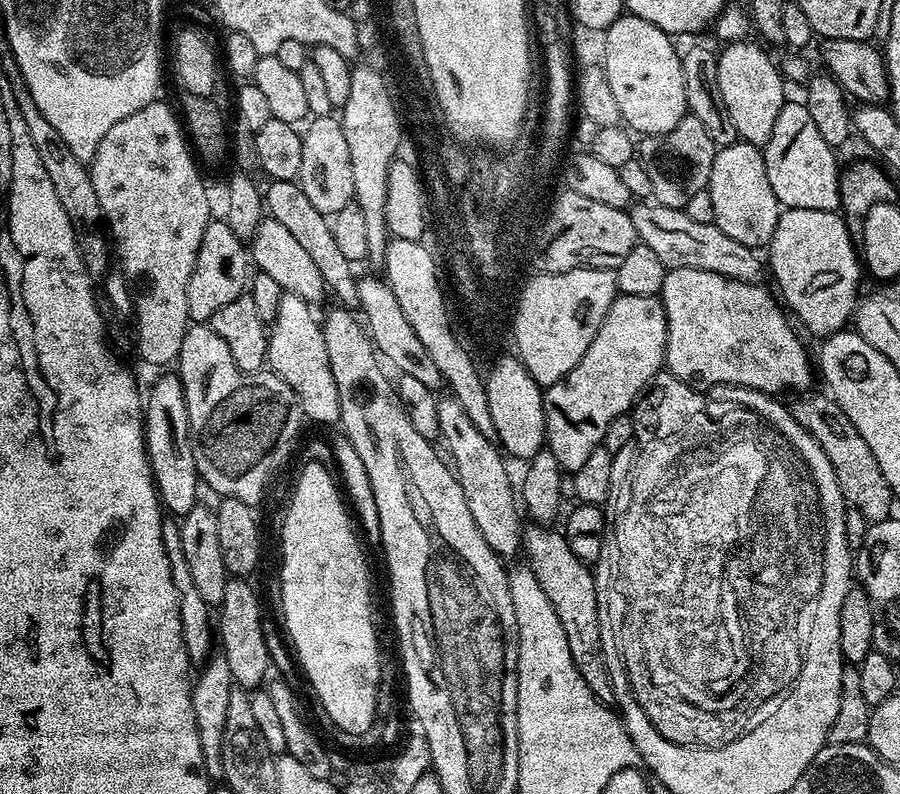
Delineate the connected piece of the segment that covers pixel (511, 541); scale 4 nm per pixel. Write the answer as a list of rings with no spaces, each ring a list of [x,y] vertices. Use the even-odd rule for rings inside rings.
[[[451,398],[440,400],[438,422],[440,423],[439,439],[444,440],[449,454],[452,455],[451,463],[454,465],[456,478],[462,486],[462,494],[466,494],[466,506],[470,506],[470,510],[476,513],[476,520],[480,525],[486,526],[484,528],[486,542],[490,542],[492,549],[500,553],[501,557],[508,558],[512,548],[519,549],[521,547],[522,523],[520,524],[519,518],[512,513],[515,508],[518,508],[518,496],[514,491],[514,484],[512,488],[511,478],[508,477],[508,468],[504,465],[505,457],[502,455],[501,449],[497,445],[486,442],[481,425],[470,422],[466,410],[462,410],[462,406],[456,400]]]

